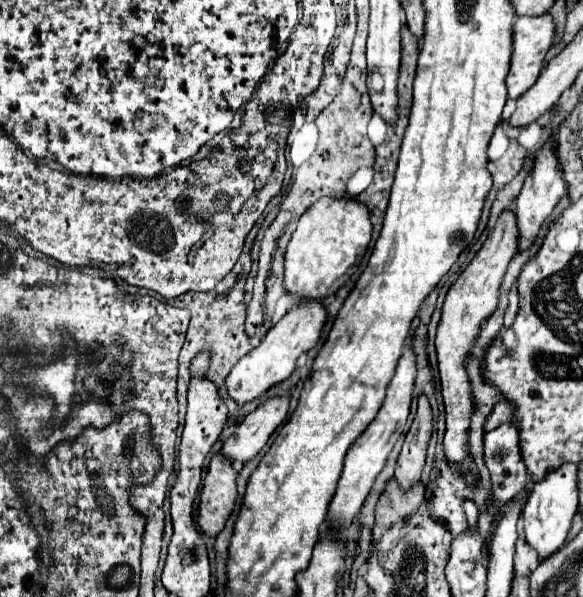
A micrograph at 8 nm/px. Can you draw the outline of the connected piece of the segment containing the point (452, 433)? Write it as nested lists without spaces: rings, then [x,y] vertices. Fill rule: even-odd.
[[[505,209],[491,235],[479,249],[479,253],[473,257],[469,267],[459,275],[459,279],[451,285],[443,309],[441,309],[441,321],[437,327],[437,337],[435,337],[435,347],[437,347],[437,363],[439,363],[439,375],[441,375],[441,393],[443,393],[443,403],[445,403],[445,439],[443,439],[443,451],[451,463],[459,463],[461,469],[467,475],[467,481],[473,483],[473,467],[475,463],[467,455],[467,429],[471,421],[471,411],[473,411],[473,399],[471,399],[471,385],[467,379],[467,371],[463,367],[463,359],[473,345],[473,341],[479,335],[481,323],[495,311],[497,299],[499,299],[499,285],[505,275],[505,269],[511,261],[511,257],[517,253],[517,239],[519,239],[519,229],[515,221],[513,209]]]

